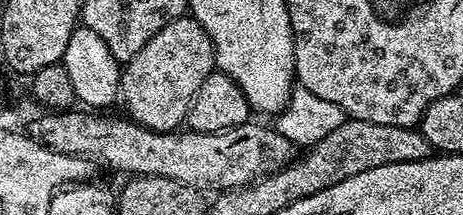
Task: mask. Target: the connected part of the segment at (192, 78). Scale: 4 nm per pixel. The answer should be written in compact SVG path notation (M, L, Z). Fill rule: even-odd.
M181 17L170 21L138 53L134 53L132 59L123 64L120 72L120 94L119 98L124 99L128 106L127 114L133 123L139 123L141 127L149 127L151 131L175 131L188 118L188 110L192 107L192 98L198 93L202 81L210 77L210 73L216 67L216 47L210 41L206 29L197 19Z

